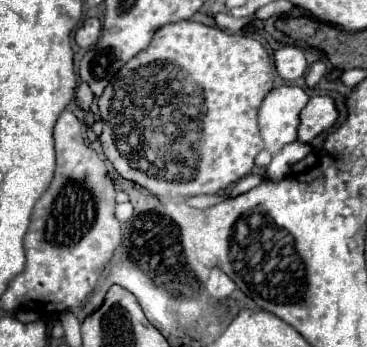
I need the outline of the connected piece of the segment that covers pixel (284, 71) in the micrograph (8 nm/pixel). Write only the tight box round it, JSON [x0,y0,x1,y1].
[274,45,306,81]

